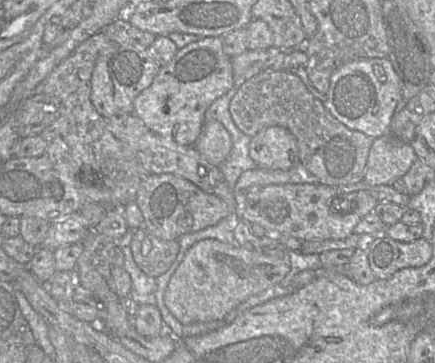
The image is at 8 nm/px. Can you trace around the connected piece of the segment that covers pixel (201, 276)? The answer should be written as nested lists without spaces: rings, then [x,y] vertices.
[[[204,239],[188,249],[170,278],[164,302],[183,324],[220,320],[249,297],[280,284],[289,271],[290,266],[282,258],[237,244]]]

